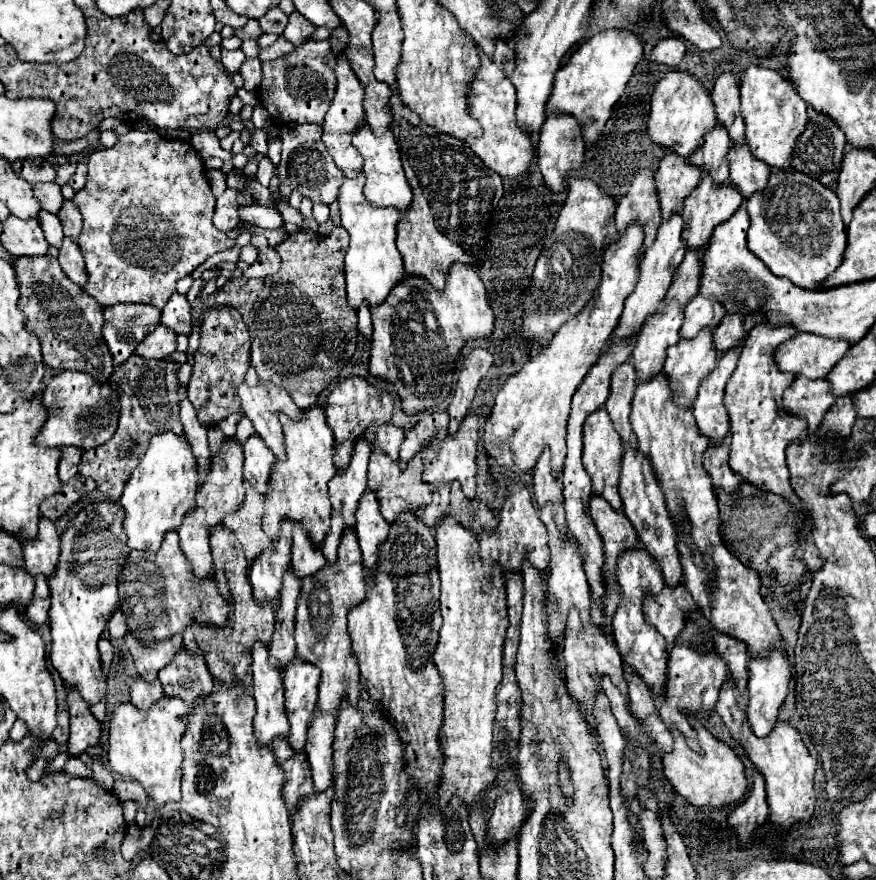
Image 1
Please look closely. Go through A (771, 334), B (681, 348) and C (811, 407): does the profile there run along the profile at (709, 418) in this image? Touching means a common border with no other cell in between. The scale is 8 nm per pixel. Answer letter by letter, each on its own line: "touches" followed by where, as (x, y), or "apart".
A: touches (725, 387)
B: touches (703, 378)
C: apart

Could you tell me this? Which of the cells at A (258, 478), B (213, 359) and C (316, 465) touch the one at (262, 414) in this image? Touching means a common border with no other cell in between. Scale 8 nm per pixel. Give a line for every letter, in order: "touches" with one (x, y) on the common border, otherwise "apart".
A: touches (265, 443)
B: touches (237, 395)
C: touches (282, 430)

